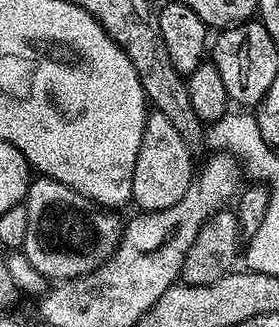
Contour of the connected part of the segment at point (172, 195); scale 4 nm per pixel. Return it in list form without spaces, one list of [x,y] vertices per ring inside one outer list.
[[[149,110],[146,129],[142,133],[142,145],[138,145],[138,161],[134,161],[133,204],[136,203],[140,211],[161,211],[172,208],[182,197],[186,197],[194,178],[192,155],[193,150],[186,141],[182,141],[174,124],[163,113]]]

